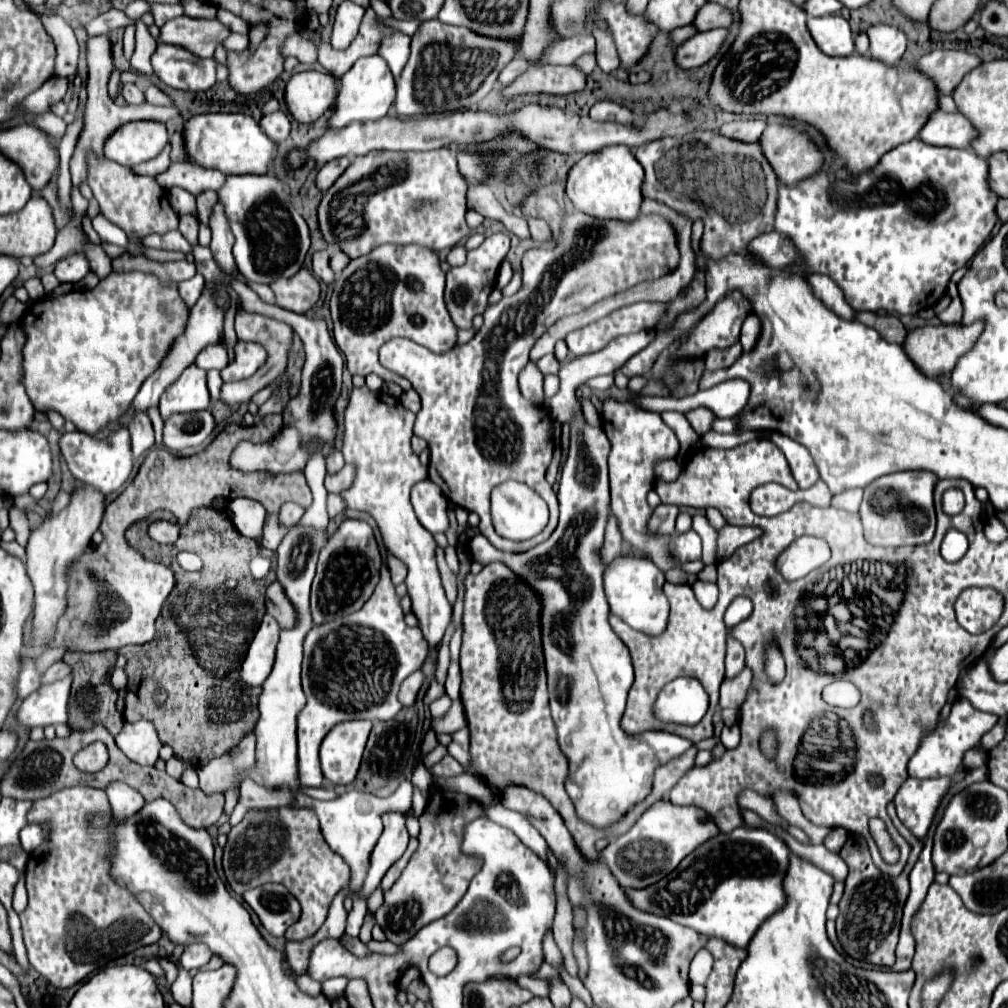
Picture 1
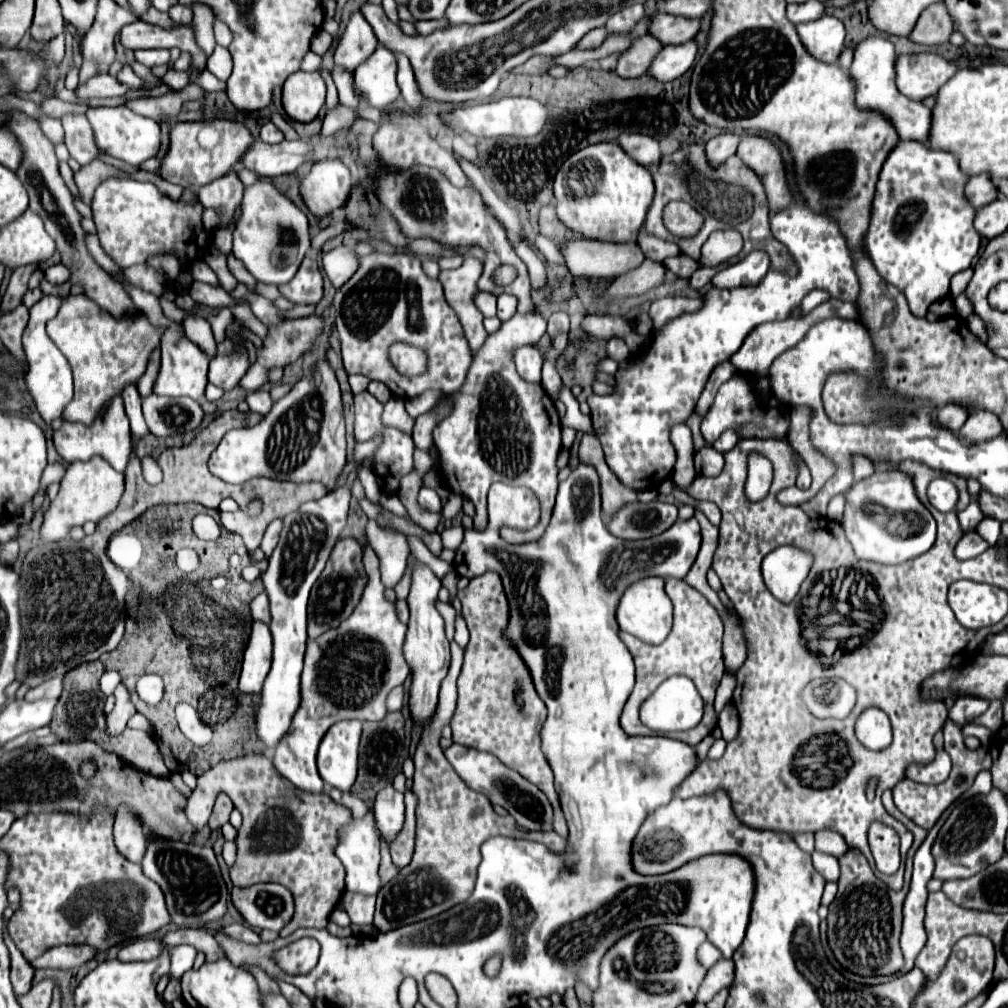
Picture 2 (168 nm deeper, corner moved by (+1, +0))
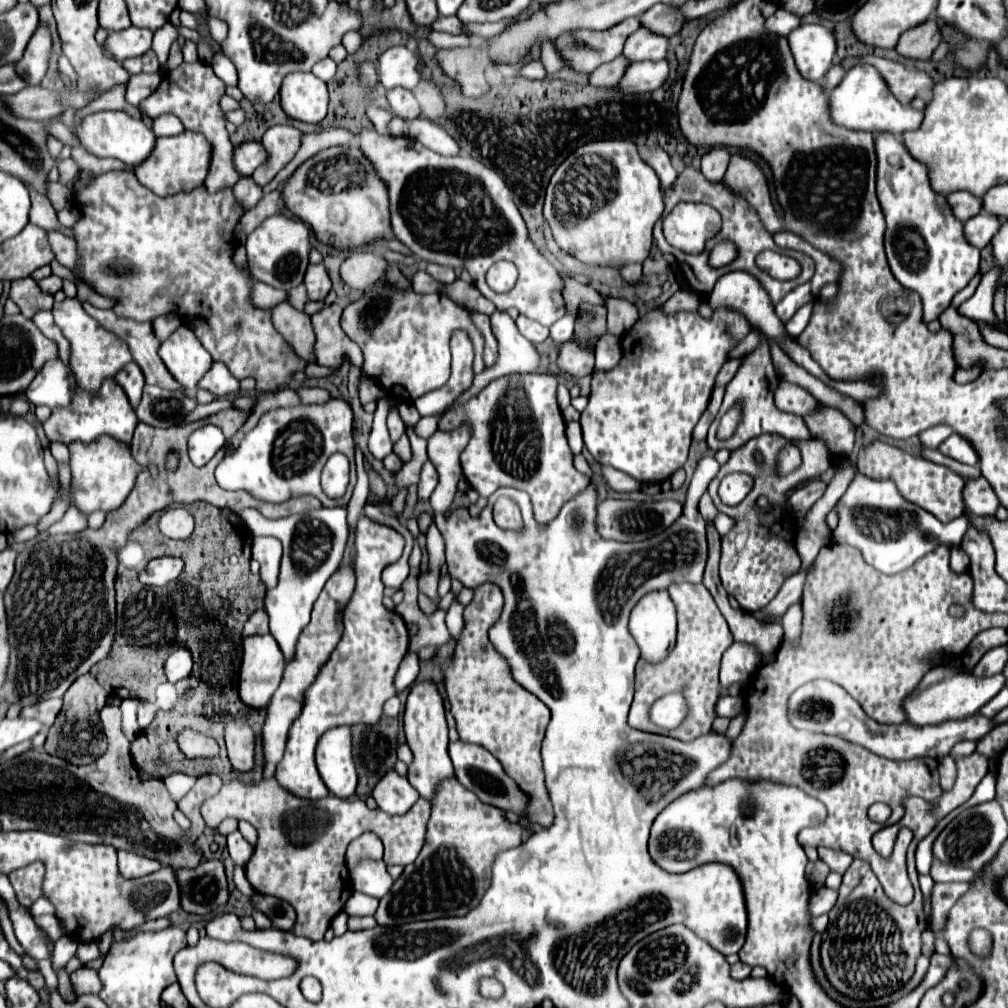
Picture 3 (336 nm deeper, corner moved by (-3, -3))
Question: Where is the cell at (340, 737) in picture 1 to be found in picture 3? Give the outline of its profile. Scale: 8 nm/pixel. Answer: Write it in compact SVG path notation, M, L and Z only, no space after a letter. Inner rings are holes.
M334 727L320 737L316 745L316 767L332 795L342 799L354 795L358 775L352 761L350 727Z

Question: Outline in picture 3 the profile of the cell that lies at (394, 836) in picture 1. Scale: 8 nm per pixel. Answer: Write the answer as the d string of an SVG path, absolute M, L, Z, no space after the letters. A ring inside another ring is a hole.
M390 769L382 777L382 781L376 783L376 789L372 789L372 797L382 811L392 815L406 813L418 801L416 789L412 789L408 779L398 775L394 769Z

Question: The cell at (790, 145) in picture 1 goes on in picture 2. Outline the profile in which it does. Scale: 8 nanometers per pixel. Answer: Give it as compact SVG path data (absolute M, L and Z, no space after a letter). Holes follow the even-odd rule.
M750 134L742 138L736 154L764 180L772 212L792 204L792 192L788 188L788 178L786 178L786 164L776 144L772 144L764 136Z

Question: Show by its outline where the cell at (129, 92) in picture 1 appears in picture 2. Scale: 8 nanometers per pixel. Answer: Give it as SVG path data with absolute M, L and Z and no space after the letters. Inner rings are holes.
M108 74L94 76L84 86L76 88L78 98L92 98L92 96L98 96L98 98L120 98L120 96L126 96L128 92L130 92L128 86L120 84L116 78L112 78Z

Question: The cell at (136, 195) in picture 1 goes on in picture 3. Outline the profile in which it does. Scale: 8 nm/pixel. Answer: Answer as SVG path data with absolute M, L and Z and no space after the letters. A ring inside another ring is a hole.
M108 171L108 173L102 173L102 175L96 175L94 177L94 183L88 185L86 189L82 189L82 195L76 195L78 201L78 211L80 211L80 217L76 221L76 225L72 227L74 231L74 241L76 241L76 253L78 253L78 263L76 263L76 269L74 269L74 277L80 279L82 283L86 283L88 287L92 287L96 293L104 295L104 297L110 297L114 299L114 311L118 317L128 317L128 319L134 319L134 321L154 321L158 315L178 315L180 319L188 319L184 321L188 327L192 327L192 331L196 333L198 341L208 349L208 353L212 355L214 361L222 361L236 379L240 377L254 377L256 379L256 385L258 385L258 391L262 393L276 393L282 385L286 385L292 375L300 369L306 367L306 361L296 357L292 345L274 329L272 325L272 309L258 309L252 305L252 277L248 273L248 269L244 267L238 267L234 263L234 227L238 225L242 213L244 213L244 207L236 201L232 189L224 189L224 193L208 193L204 189L204 185L188 191L188 193L176 193L176 195L170 195L170 197L158 197L154 195L150 189L146 189L144 185L138 183L136 175L132 171Z

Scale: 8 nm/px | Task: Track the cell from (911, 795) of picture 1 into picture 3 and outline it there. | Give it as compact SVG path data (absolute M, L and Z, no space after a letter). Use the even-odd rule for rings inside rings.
M972 753L968 757L956 759L956 765L958 765L958 779L954 783L954 789L934 801L938 805L936 807L938 819L948 815L952 809L960 807L962 803L966 803L972 797L976 785L988 773L988 759L980 753Z

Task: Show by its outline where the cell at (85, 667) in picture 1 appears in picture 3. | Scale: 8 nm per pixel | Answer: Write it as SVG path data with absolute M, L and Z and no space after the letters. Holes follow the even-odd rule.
M90 673L76 679L66 691L62 711L58 713L58 719L48 733L48 739L44 743L46 753L52 753L54 757L62 757L74 765L88 765L96 761L100 755L104 755L106 737L102 733L102 723L98 713L106 705L106 699L108 699L108 693L98 685L98 681Z

